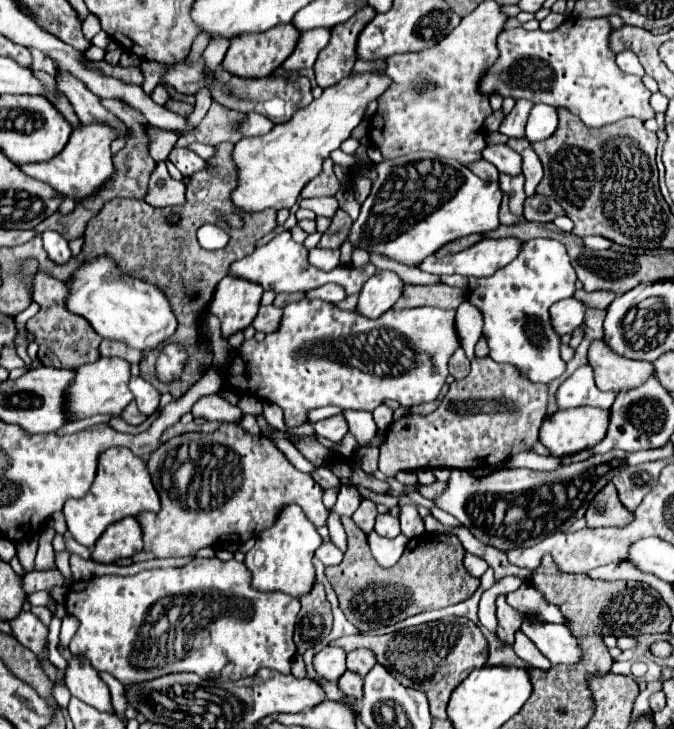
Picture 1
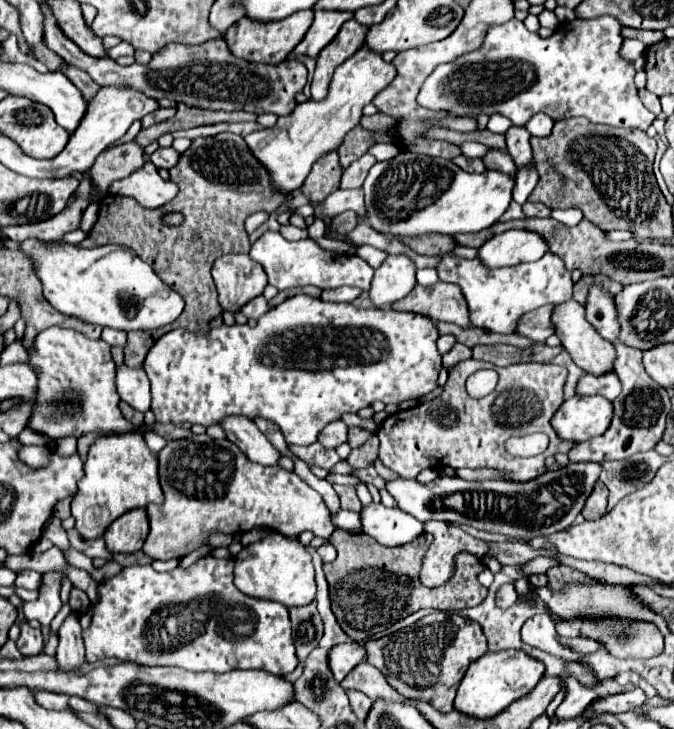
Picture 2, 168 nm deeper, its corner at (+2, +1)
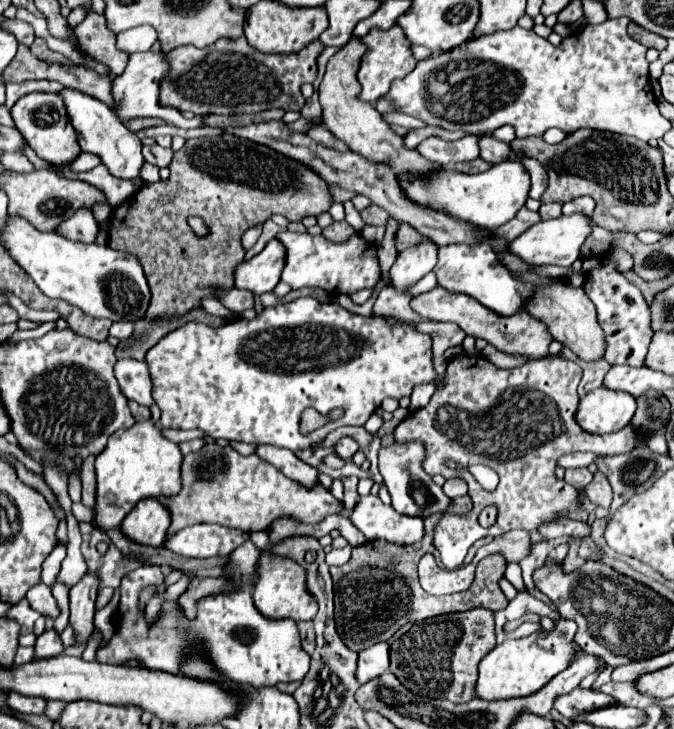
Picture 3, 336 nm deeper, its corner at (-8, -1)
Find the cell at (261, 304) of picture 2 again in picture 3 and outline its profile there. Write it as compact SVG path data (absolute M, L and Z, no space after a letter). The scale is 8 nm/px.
M232 288L230 292L220 292L220 302L230 308L232 312L238 312L242 314L244 310L250 310L254 308L254 294L248 292L248 290L238 290L238 288Z

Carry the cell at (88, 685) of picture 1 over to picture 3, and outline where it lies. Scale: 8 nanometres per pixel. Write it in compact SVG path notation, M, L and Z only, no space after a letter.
M90 572L70 590L70 626L74 630L76 646L86 644L94 630L96 590L98 580Z

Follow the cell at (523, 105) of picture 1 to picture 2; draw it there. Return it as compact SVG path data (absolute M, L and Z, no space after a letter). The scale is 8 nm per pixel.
M512 126L506 132L506 148L508 154L514 158L516 168L524 168L524 166L532 166L534 158L532 158L532 150L530 150L530 134L524 128L516 128Z

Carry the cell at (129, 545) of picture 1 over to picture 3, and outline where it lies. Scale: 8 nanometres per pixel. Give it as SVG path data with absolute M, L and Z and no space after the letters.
M142 500L136 508L124 518L120 530L132 542L158 548L170 526L170 514L158 500Z

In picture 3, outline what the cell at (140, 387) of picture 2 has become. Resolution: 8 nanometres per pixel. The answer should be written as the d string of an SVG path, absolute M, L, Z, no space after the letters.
M118 360L116 364L116 378L120 388L128 400L134 400L142 406L152 406L152 380L146 362L138 360Z

